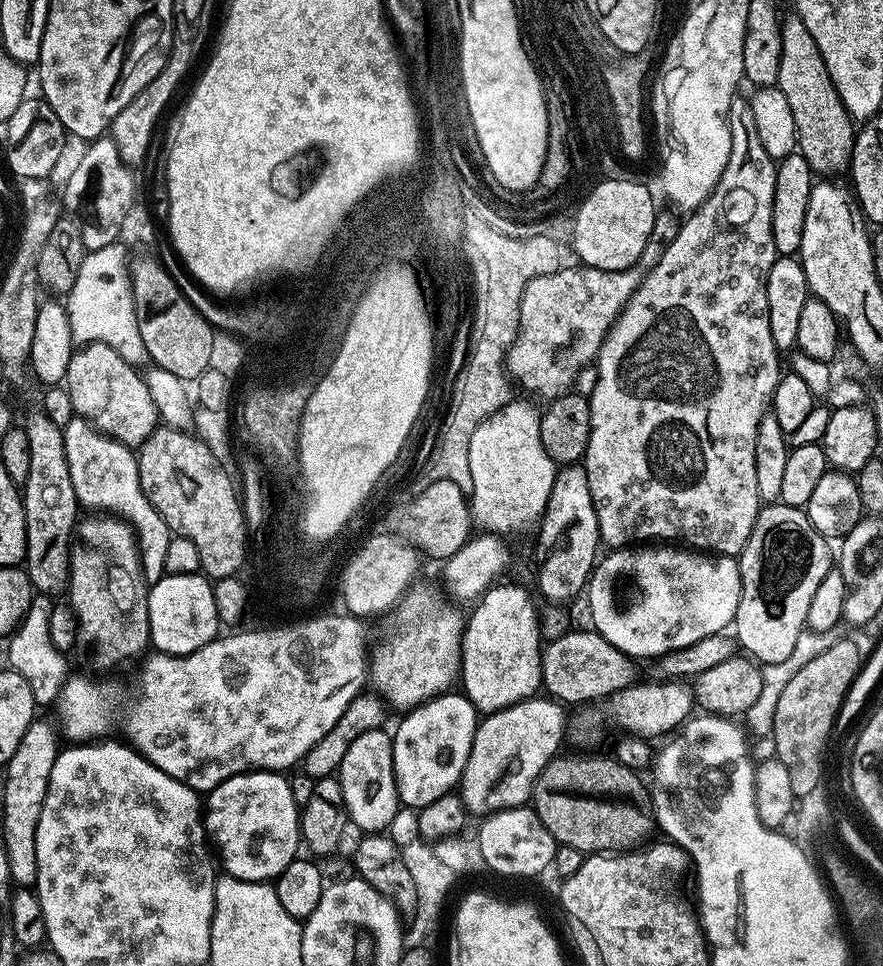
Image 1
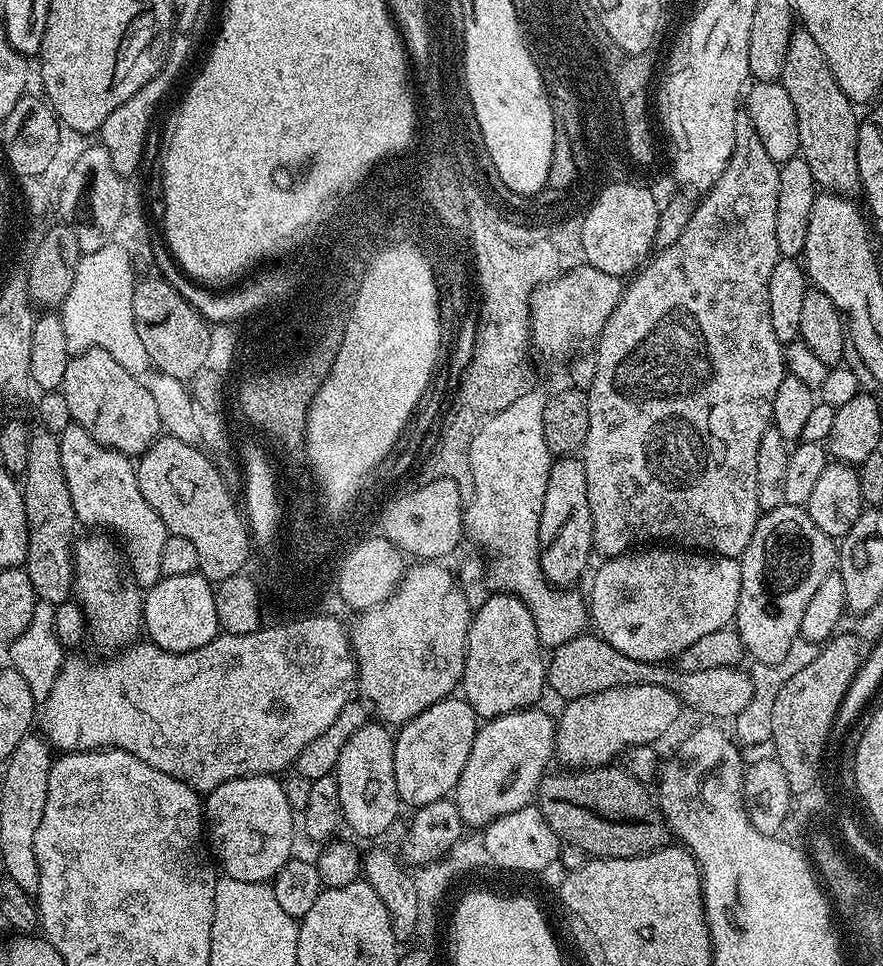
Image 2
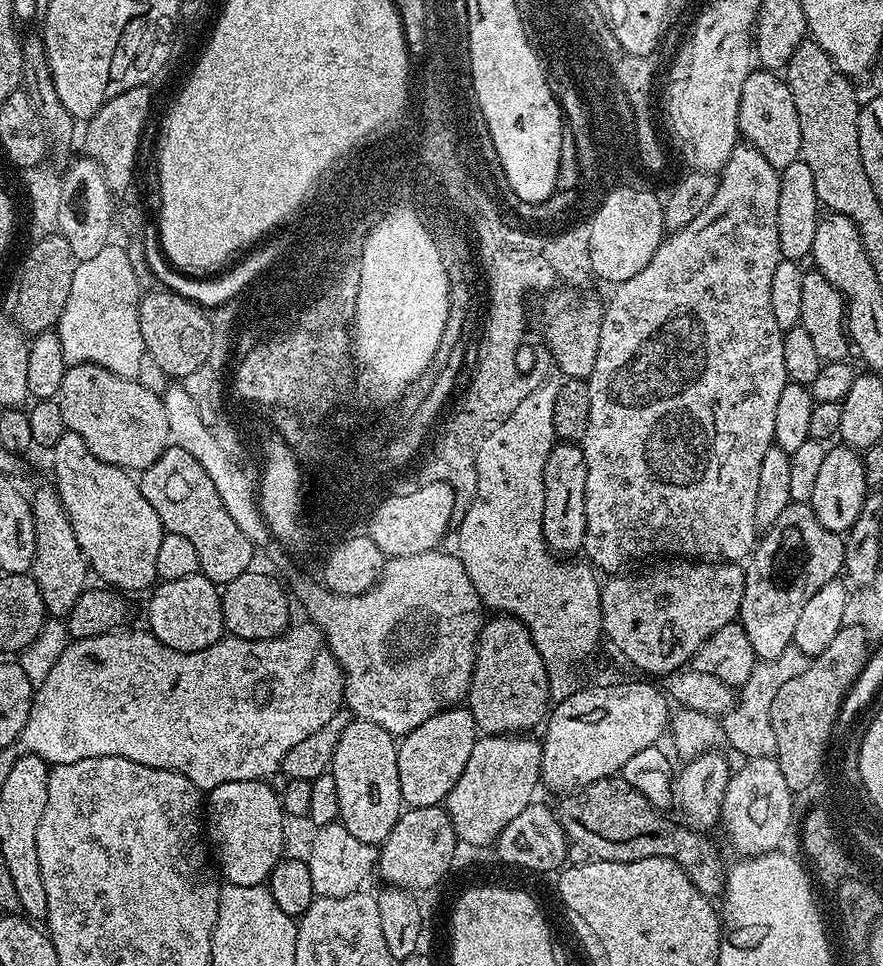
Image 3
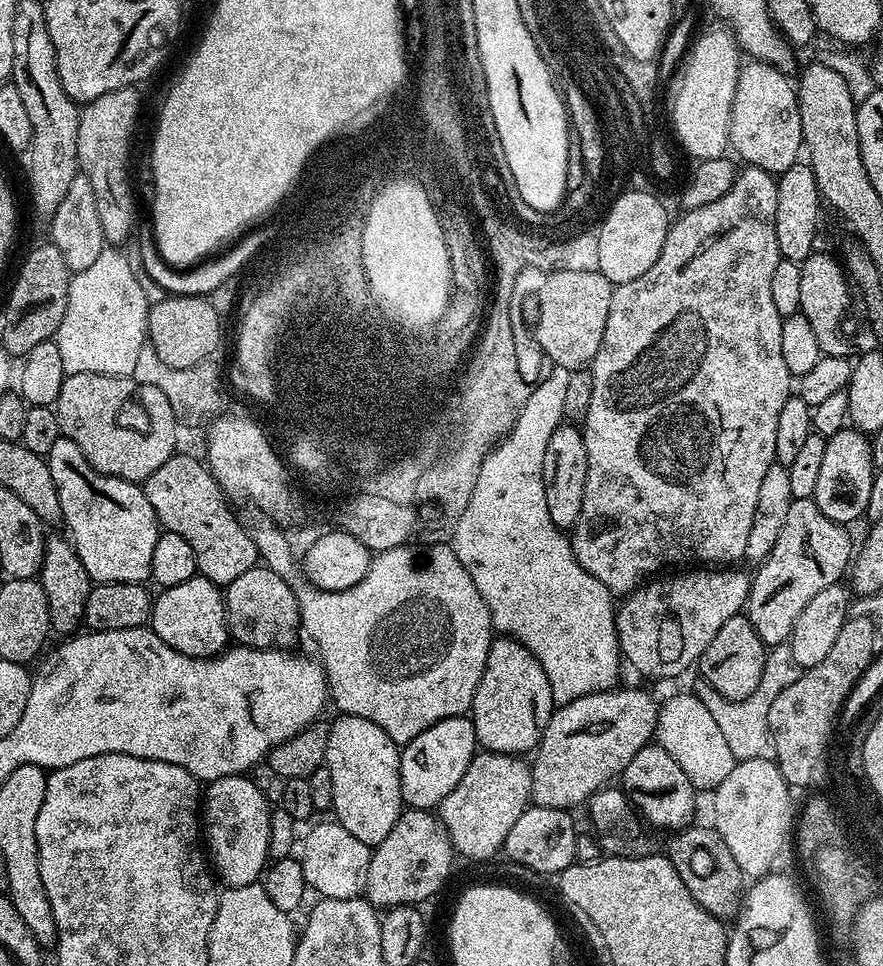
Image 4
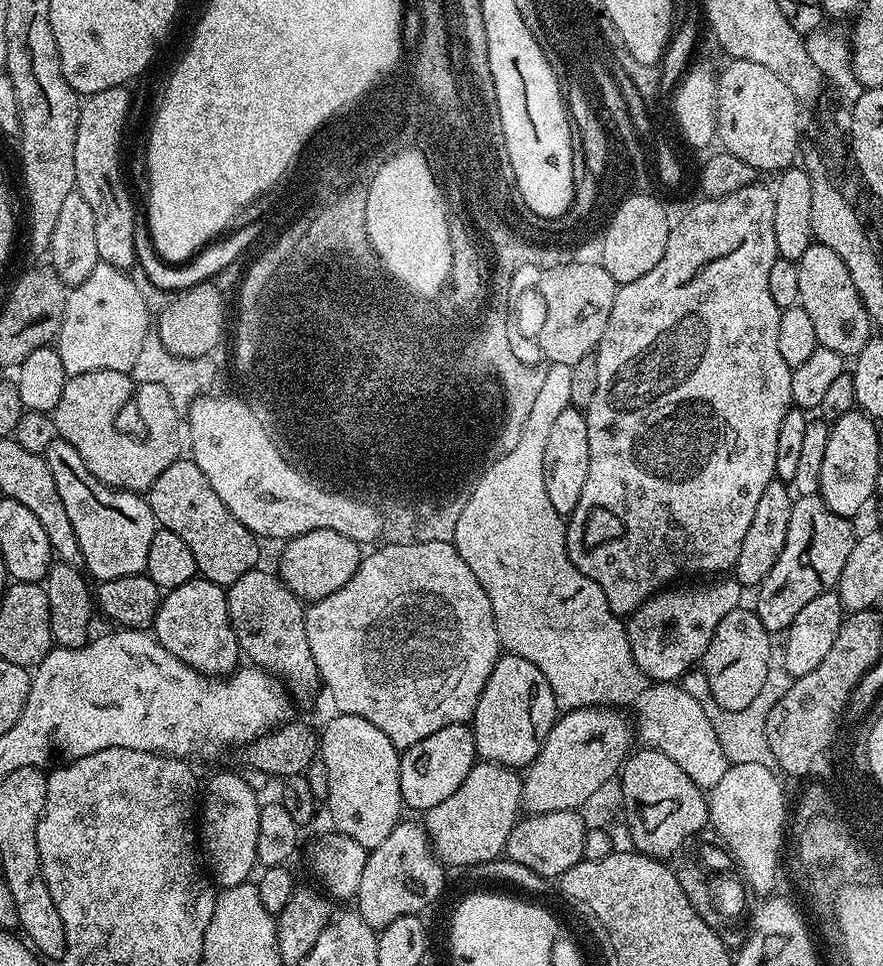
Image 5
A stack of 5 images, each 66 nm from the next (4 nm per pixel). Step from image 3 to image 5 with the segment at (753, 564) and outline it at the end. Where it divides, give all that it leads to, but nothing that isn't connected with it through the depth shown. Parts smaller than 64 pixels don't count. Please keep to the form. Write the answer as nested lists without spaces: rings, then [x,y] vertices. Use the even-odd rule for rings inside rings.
[[[819,494],[796,496],[792,504],[782,552],[754,592],[754,610],[770,634],[787,632],[790,622],[794,622],[794,617],[813,598],[835,589],[836,583],[840,581],[842,566],[846,566],[846,558],[850,558],[850,550],[857,537],[857,533],[852,532],[853,521],[847,516],[834,514],[834,510],[826,506]]]

